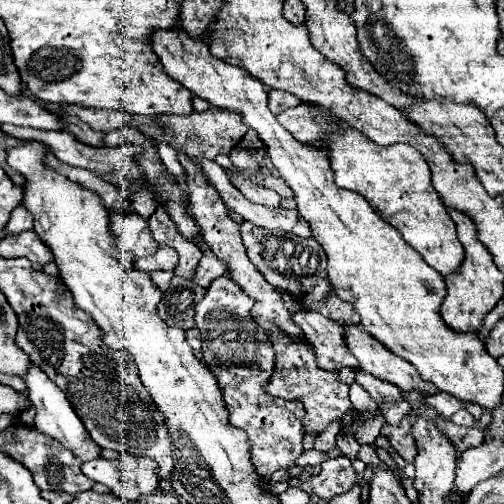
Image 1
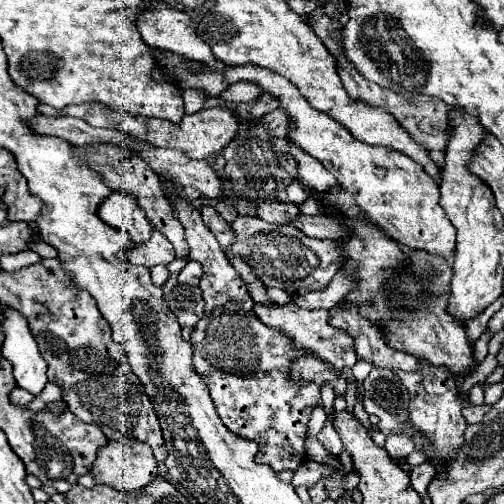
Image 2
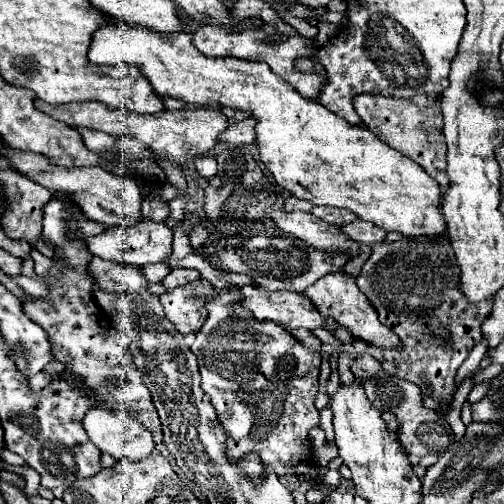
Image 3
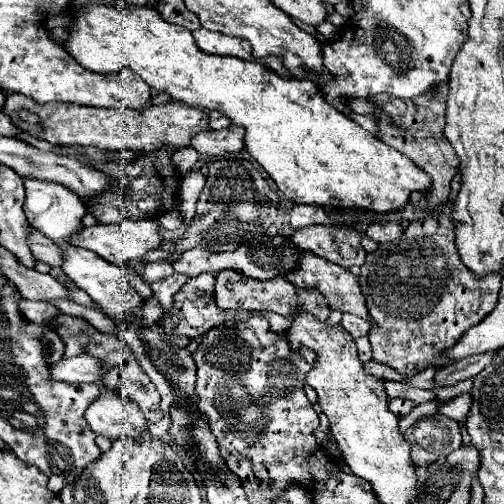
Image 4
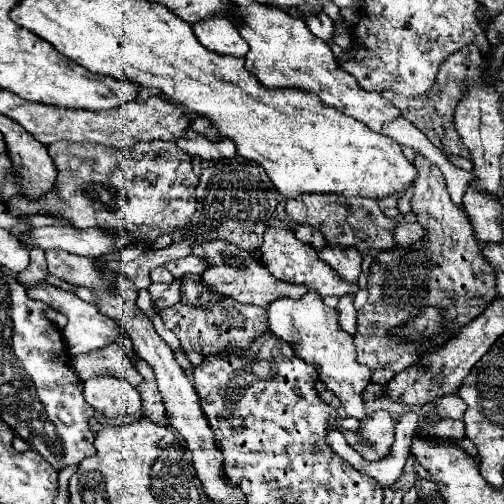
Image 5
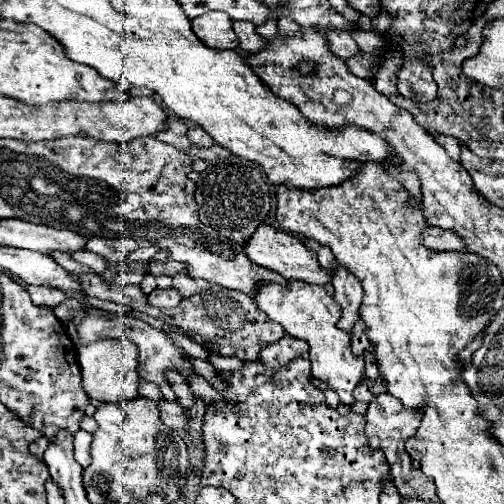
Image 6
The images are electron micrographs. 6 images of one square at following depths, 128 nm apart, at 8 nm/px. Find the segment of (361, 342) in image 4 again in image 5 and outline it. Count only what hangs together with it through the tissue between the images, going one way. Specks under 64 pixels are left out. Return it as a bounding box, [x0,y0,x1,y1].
[338,296,356,334]

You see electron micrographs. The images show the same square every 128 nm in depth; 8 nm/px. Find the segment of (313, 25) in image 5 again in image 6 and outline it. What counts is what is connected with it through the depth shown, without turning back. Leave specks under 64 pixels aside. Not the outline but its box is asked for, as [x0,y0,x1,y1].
[328,30,358,60]

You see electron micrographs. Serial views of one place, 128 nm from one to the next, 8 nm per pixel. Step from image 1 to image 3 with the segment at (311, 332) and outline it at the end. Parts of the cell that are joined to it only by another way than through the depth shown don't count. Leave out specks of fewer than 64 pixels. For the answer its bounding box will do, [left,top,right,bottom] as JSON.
[236,284,382,380]

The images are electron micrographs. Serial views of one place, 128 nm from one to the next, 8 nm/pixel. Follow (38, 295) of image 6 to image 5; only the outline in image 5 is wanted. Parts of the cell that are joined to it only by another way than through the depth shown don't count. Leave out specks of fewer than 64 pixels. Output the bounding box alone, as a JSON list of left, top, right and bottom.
[18,248,48,288]

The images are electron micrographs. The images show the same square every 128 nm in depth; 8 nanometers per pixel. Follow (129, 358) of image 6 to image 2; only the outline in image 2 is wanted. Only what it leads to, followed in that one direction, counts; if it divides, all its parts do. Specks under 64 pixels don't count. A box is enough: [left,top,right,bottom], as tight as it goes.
[90,438,158,492]

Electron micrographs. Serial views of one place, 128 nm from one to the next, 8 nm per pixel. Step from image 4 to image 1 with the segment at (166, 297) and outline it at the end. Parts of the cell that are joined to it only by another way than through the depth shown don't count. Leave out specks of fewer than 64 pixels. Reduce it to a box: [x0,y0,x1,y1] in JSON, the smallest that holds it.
[192,239,226,288]

